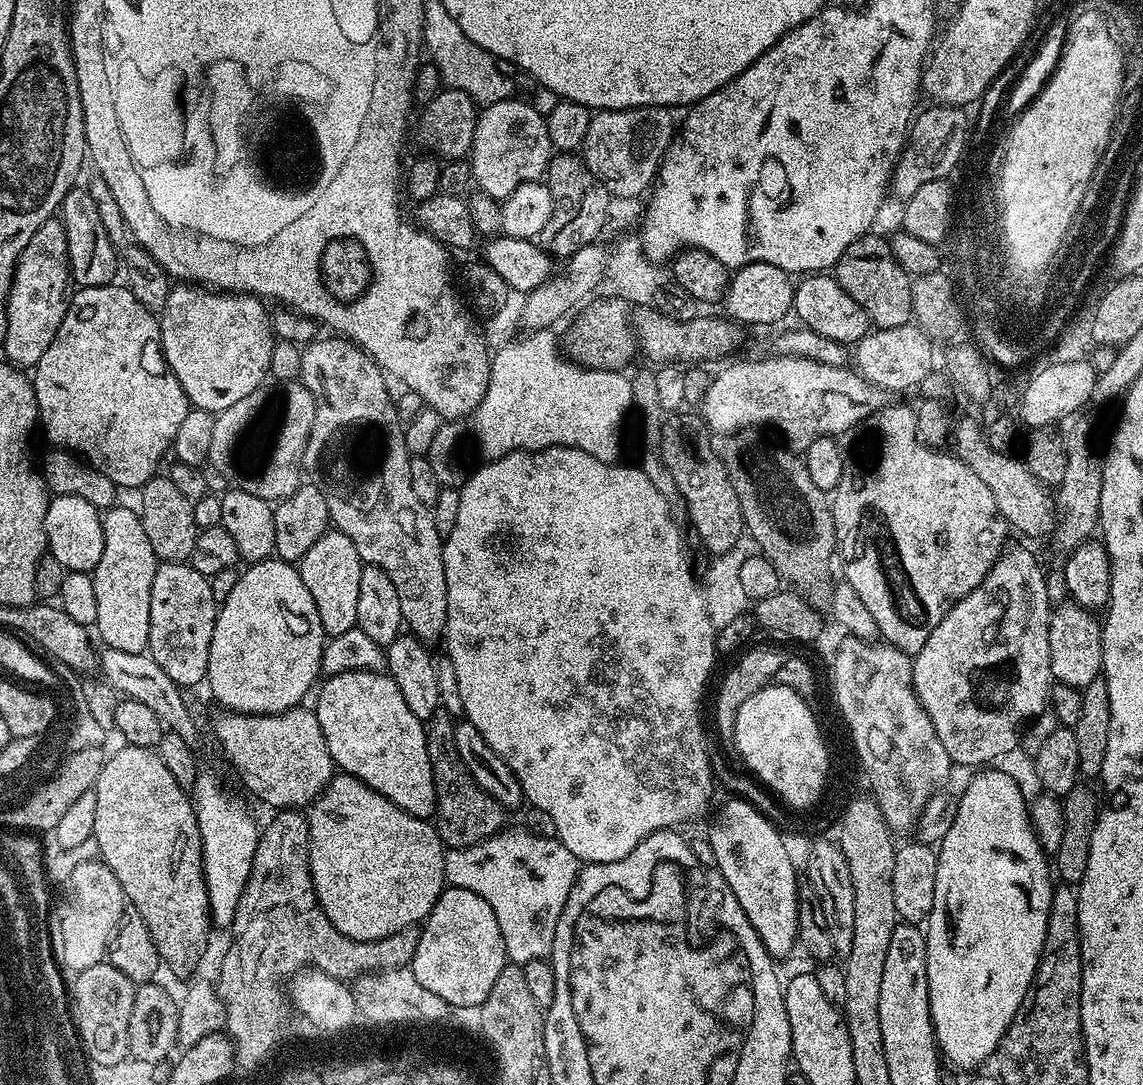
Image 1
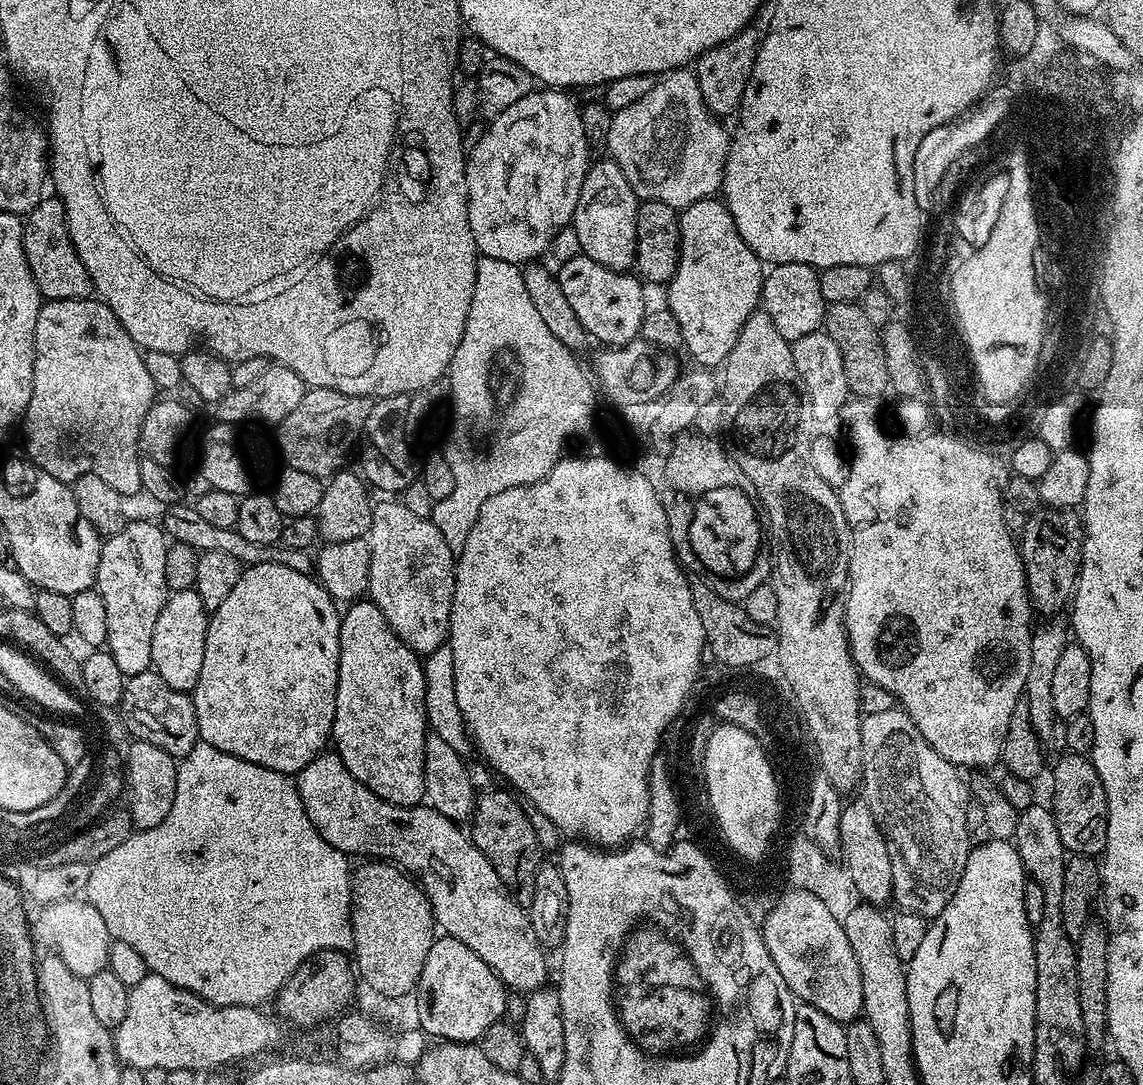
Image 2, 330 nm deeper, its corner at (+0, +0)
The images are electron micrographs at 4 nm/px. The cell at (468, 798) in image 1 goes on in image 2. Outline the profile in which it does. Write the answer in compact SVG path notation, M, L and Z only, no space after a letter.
M493 790L479 793L470 835L478 850L486 854L490 866L494 866L498 878L502 878L508 893L518 903L527 906L534 898L534 878L542 862L542 849L531 815L527 811L524 813L525 805L511 791L508 792Z

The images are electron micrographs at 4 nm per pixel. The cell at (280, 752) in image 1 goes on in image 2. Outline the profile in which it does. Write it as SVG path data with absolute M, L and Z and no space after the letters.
M328 750L316 756L298 773L294 780L298 794L302 798L302 806L314 822L318 834L330 842L345 856L355 858L379 858L384 862L391 862L403 871L418 878L419 883L432 903L432 913L436 916L436 923L441 933L458 938L458 942L466 942L494 974L504 984L505 988L516 994L529 994L538 988L545 987L548 981L548 964L544 961L545 949L536 941L532 923L528 917L525 905L518 903L506 890L502 878L490 866L486 854L478 850L471 835L464 832L457 821L446 818L446 814L438 814L438 810L427 806L413 806L403 808L400 804L391 804L378 794L371 792L336 755L335 751Z

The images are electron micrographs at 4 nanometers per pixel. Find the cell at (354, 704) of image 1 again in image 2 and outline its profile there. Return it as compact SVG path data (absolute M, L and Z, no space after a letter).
M361 598L349 603L345 608L348 609L343 609L340 618L340 665L338 666L338 690L336 691L336 717L332 723L331 734L334 744L336 740L334 751L346 766L346 770L350 770L350 774L354 774L354 778L358 778L358 782L365 784L371 792L378 794L378 798L391 804L400 804L403 808L411 808L424 800L424 747L430 731L426 718L424 666L418 653L410 650L410 646L406 646L406 642L402 642L402 638L395 636L382 614L382 610L378 610L378 606L373 604L371 599Z

